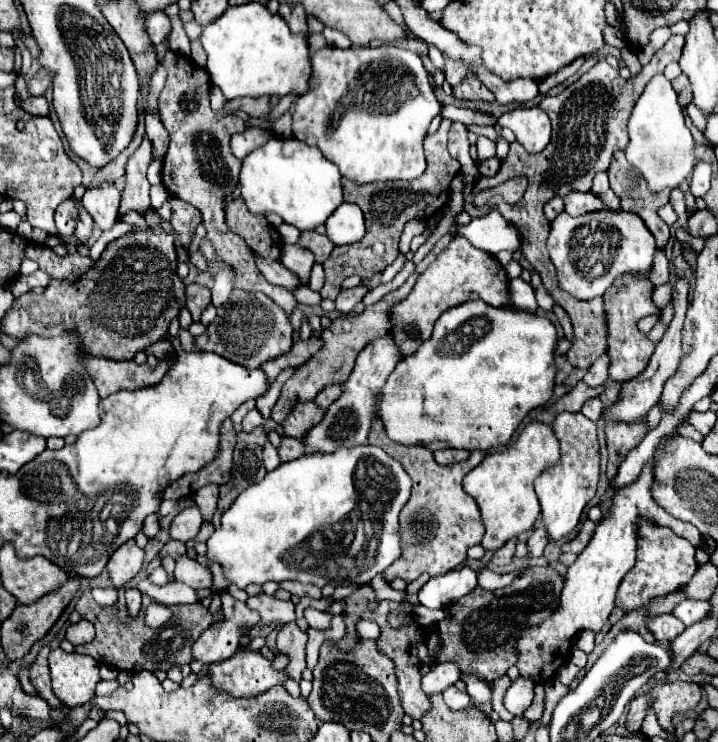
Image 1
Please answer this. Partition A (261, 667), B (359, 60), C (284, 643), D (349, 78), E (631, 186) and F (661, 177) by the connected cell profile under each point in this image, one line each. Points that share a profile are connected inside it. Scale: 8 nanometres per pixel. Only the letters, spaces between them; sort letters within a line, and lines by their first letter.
A
B D
C
E
F

